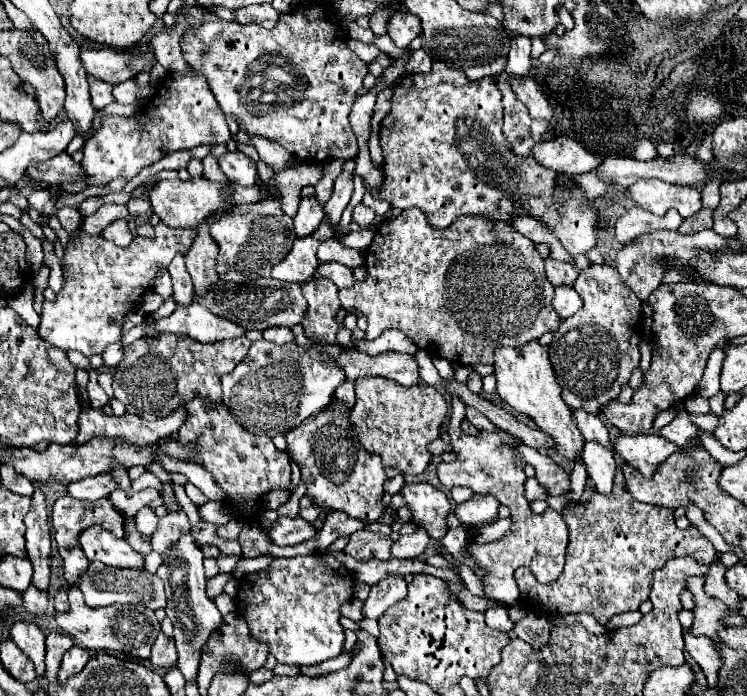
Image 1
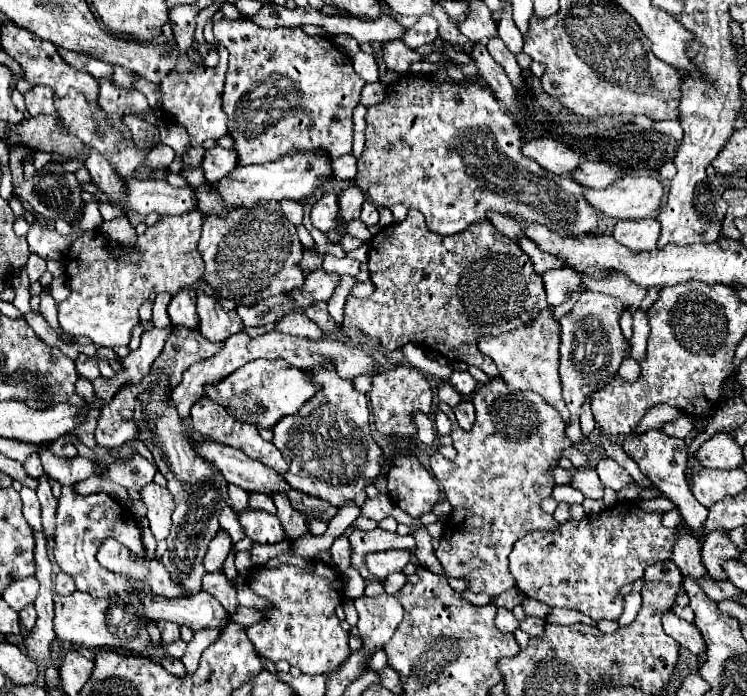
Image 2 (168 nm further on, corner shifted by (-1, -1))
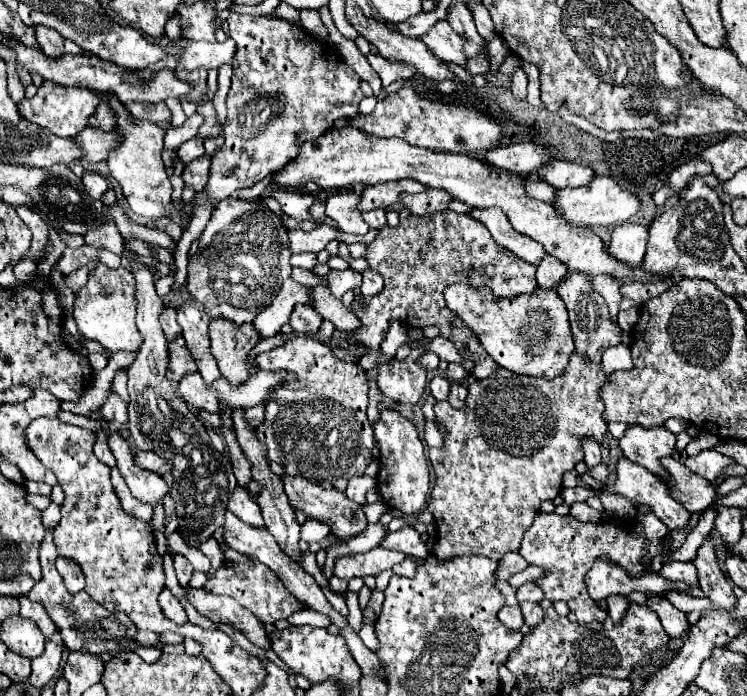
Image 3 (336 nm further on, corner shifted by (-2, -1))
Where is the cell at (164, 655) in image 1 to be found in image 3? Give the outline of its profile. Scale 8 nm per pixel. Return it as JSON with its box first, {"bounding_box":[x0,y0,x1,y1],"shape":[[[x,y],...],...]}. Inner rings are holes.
{"bounding_box":[160,589,188,625],"shape":[[[164,589],[164,591],[160,593],[160,607],[162,607],[164,615],[166,615],[170,621],[178,623],[178,625],[184,625],[184,623],[188,621],[184,607],[182,607],[180,601],[170,593],[170,589]]]}

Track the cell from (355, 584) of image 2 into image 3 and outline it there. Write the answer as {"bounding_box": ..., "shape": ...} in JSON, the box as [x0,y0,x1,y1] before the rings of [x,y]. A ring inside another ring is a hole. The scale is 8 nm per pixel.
{"bounding_box":[334,547,406,581],"shape":[[[374,547],[368,553],[362,555],[350,555],[336,561],[334,575],[346,581],[354,577],[366,577],[366,575],[380,575],[386,569],[392,569],[394,565],[402,563],[406,557],[404,553],[396,550]]]}

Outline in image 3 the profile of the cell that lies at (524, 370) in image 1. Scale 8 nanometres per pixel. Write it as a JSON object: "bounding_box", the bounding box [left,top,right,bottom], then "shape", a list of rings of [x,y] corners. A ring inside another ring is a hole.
{"bounding_box":[444,285,574,379],"shape":[[[452,285],[444,293],[448,307],[472,329],[484,351],[504,369],[556,379],[564,373],[574,351],[568,313],[554,289],[536,289],[532,295],[518,295],[514,299],[496,299],[488,289],[474,289],[472,285]]]}

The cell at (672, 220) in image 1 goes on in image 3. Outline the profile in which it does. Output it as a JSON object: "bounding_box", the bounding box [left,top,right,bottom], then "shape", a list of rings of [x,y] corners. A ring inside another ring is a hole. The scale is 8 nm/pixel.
{"bounding_box":[610,223,648,265],"shape":[[[622,223],[616,225],[612,231],[610,253],[626,265],[640,265],[644,259],[646,241],[648,241],[648,225]]]}

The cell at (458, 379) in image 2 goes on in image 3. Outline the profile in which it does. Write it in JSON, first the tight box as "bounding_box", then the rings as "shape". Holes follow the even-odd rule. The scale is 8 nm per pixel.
{"bounding_box":[446,363,470,383],"shape":[[[450,363],[450,365],[448,365],[448,371],[446,371],[446,377],[448,377],[452,383],[466,383],[470,375],[468,375],[468,371],[466,371],[462,365]]]}

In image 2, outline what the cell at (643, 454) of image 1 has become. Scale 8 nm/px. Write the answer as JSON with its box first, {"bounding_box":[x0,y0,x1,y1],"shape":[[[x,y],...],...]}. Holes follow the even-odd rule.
{"bounding_box":[623,429,707,541],"shape":[[[651,429],[641,435],[627,435],[623,441],[625,453],[637,461],[641,473],[651,479],[651,483],[661,491],[663,497],[667,497],[671,503],[675,503],[679,515],[683,517],[685,525],[697,533],[699,541],[703,541],[703,525],[707,521],[707,507],[699,505],[699,501],[693,497],[687,479],[685,479],[685,469],[687,469],[687,445],[683,439],[671,437],[663,433],[661,429]]]}

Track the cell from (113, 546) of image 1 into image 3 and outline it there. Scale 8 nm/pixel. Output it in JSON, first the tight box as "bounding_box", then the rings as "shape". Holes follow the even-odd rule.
{"bounding_box":[184,585,270,649],"shape":[[[190,585],[184,587],[184,595],[196,607],[196,611],[200,615],[204,615],[216,623],[230,625],[230,627],[242,631],[254,645],[270,649],[262,621],[258,621],[242,605],[236,605],[236,601],[232,601],[232,597],[214,595],[214,593],[208,593],[206,589],[194,589]]]}

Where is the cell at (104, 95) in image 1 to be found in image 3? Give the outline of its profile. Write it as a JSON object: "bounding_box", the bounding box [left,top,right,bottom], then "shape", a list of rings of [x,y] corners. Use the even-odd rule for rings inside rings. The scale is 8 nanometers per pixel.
{"bounding_box":[128,103,170,123],"shape":[[[130,103],[128,109],[140,121],[152,121],[152,123],[170,121],[170,111],[164,103]]]}

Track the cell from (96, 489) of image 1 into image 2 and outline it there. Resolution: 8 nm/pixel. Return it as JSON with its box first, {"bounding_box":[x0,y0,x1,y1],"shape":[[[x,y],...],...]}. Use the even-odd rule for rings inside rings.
{"bounding_box":[107,455,157,491],"shape":[[[133,455],[129,459],[115,461],[109,467],[107,477],[129,491],[139,491],[143,485],[153,481],[155,471],[157,471],[157,467],[149,459],[145,459],[141,455]]]}

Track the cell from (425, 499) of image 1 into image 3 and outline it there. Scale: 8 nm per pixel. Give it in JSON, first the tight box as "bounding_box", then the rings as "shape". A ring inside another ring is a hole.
{"bounding_box":[374,409,430,517],"shape":[[[386,409],[380,413],[380,419],[374,425],[374,435],[380,443],[380,473],[378,473],[378,491],[382,501],[388,507],[400,509],[402,513],[414,517],[428,503],[430,493],[430,471],[424,457],[424,445],[418,439],[414,425],[400,413]]]}

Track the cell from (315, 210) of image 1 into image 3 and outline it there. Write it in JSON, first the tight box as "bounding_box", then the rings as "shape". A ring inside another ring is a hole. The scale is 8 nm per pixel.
{"bounding_box":[326,191,368,235],"shape":[[[338,191],[326,199],[326,217],[336,221],[338,229],[352,235],[366,235],[368,225],[356,209],[360,195],[354,191]]]}

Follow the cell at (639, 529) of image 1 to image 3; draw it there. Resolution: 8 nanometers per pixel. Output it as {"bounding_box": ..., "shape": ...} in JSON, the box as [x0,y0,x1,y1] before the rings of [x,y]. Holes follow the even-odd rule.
{"bounding_box":[519,513,664,623],"shape":[[[538,513],[532,527],[526,531],[526,535],[522,539],[519,553],[528,561],[528,565],[536,565],[536,567],[544,569],[544,575],[534,583],[544,591],[546,599],[564,601],[570,607],[570,611],[576,615],[578,623],[590,623],[590,621],[604,623],[608,613],[602,611],[600,605],[596,601],[592,601],[592,597],[588,597],[588,589],[584,585],[584,577],[590,571],[590,567],[594,565],[594,561],[598,561],[600,557],[608,557],[608,561],[616,561],[616,565],[620,565],[630,577],[640,577],[646,561],[656,557],[662,551],[662,547],[664,547],[662,541],[648,541],[642,533],[636,533],[634,519],[614,519],[610,523],[582,523],[570,515],[562,517],[556,513],[550,513],[550,515]]]}

